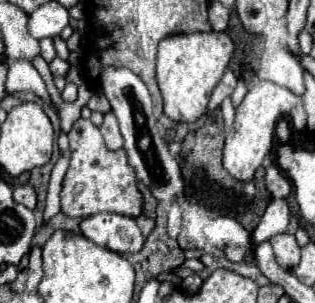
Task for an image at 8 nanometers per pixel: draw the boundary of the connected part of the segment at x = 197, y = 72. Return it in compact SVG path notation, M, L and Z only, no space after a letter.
M225 32L169 34L159 42L156 79L163 98L163 112L177 122L195 122L205 114L211 92L225 74L233 56L233 42Z

